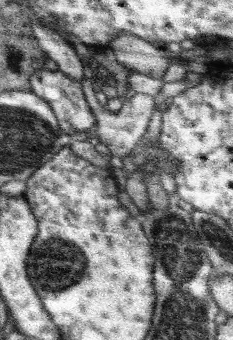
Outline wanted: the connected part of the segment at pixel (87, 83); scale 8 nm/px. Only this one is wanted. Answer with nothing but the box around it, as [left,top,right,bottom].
[80,77,156,159]

